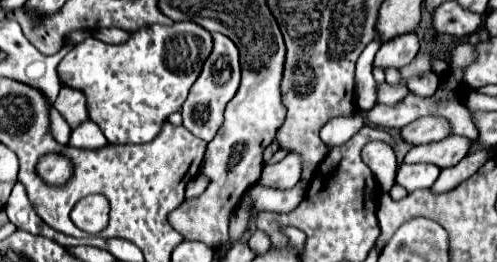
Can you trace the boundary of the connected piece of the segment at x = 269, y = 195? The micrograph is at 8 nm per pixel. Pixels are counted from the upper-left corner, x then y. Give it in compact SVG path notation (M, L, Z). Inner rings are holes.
M301 180L297 186L291 190L275 190L275 188L263 188L263 186L253 186L251 196L253 196L253 212L261 210L275 210L275 212L289 212L299 206L299 202L305 196L305 180Z

